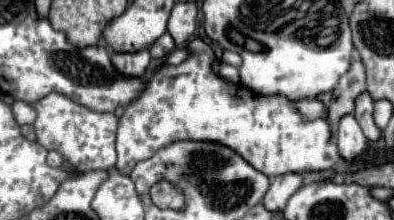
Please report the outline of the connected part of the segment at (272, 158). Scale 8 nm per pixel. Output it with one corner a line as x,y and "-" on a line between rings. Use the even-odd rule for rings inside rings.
200,37
192,39
186,49
188,59
180,65
158,69
148,81
148,89
124,109
124,115
118,121
116,139
116,169
122,175
130,175
138,161
152,157
156,149
174,141
214,141
228,145
268,177
334,167
340,155
332,141
328,119
320,117
306,123
286,97
262,97
242,85
222,81
212,71
216,53

